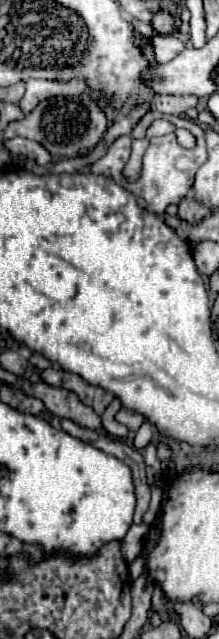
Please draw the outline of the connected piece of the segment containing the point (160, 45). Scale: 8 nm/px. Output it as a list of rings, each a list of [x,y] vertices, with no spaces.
[[[154,35],[152,37],[152,47],[158,63],[166,63],[174,59],[180,51],[184,51],[184,43],[176,37],[166,37],[166,35]]]

